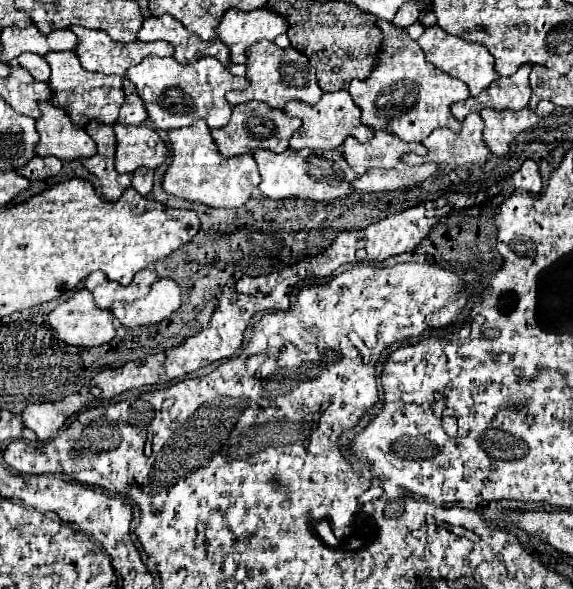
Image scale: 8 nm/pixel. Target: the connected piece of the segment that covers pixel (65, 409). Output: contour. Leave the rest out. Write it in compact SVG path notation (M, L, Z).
M84 388L82 392L68 396L60 402L54 402L54 404L50 404L50 402L30 404L24 410L22 420L38 436L38 440L48 440L64 426L64 422L72 414L80 412L86 406L86 398L88 398L88 392Z

